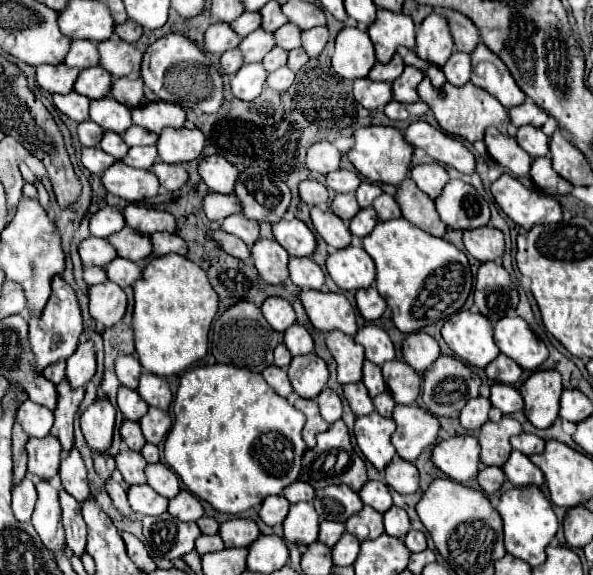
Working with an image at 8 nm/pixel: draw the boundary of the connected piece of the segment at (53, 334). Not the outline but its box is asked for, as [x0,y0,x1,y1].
[29,275,83,371]

